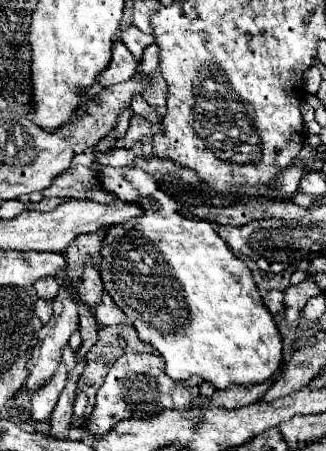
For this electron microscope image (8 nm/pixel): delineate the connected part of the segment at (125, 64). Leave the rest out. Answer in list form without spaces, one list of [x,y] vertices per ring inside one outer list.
[[[118,41],[112,49],[112,61],[110,61],[108,69],[104,71],[104,75],[98,81],[100,81],[102,87],[110,89],[116,83],[130,81],[136,75],[136,67],[138,67],[138,63],[132,57],[132,53],[126,49],[124,43]]]

